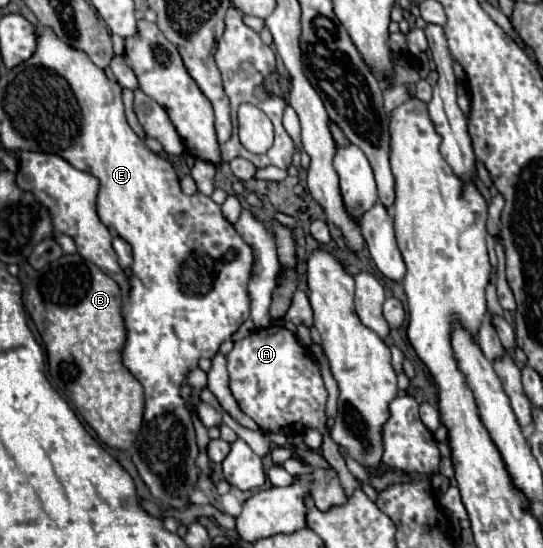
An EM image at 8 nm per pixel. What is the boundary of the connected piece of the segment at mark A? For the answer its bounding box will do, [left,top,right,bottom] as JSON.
[227,325,327,435]

